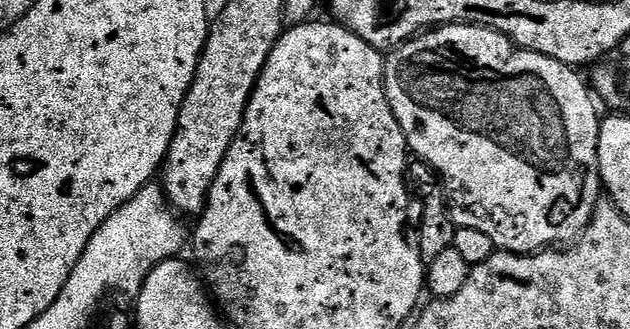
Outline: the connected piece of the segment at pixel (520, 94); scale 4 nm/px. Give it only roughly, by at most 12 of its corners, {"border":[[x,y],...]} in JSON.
{"border":[[483,25],[395,46],[409,152],[495,250],[581,237],[601,116]]}

